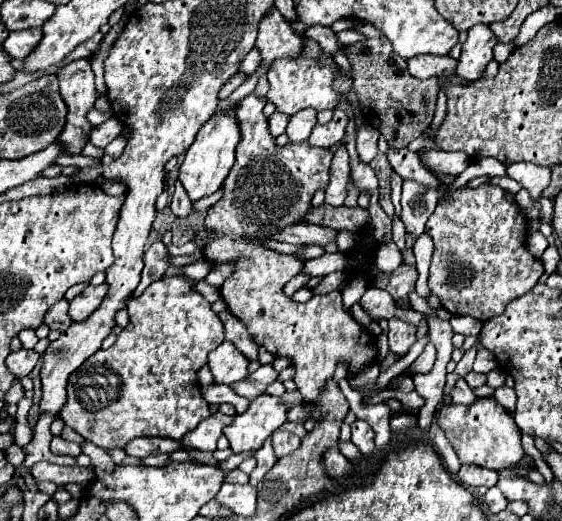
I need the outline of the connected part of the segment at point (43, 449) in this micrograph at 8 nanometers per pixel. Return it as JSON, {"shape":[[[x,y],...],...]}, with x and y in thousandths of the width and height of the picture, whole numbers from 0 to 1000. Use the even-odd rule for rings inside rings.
{"shape":[[[75,791],[71,795],[71,802],[68,802],[68,810],[60,818],[60,845],[43,860],[46,879],[39,887],[39,898],[53,902],[71,883],[110,894],[137,894],[133,877],[105,875],[89,868],[89,845],[93,845],[89,814],[93,814],[96,802],[100,802],[100,795],[93,795],[93,791]]]}

